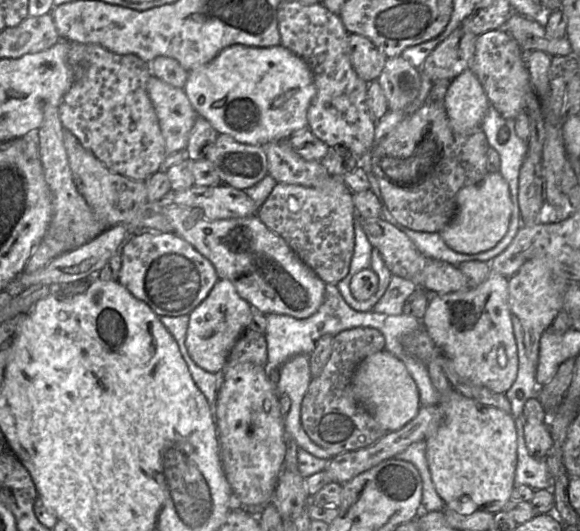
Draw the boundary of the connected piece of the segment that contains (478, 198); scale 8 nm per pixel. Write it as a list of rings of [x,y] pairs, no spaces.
[[[500,172],[488,173],[481,182],[460,189],[456,197],[455,215],[439,234],[445,244],[455,252],[471,255],[488,251],[507,234],[512,207],[507,181]]]

